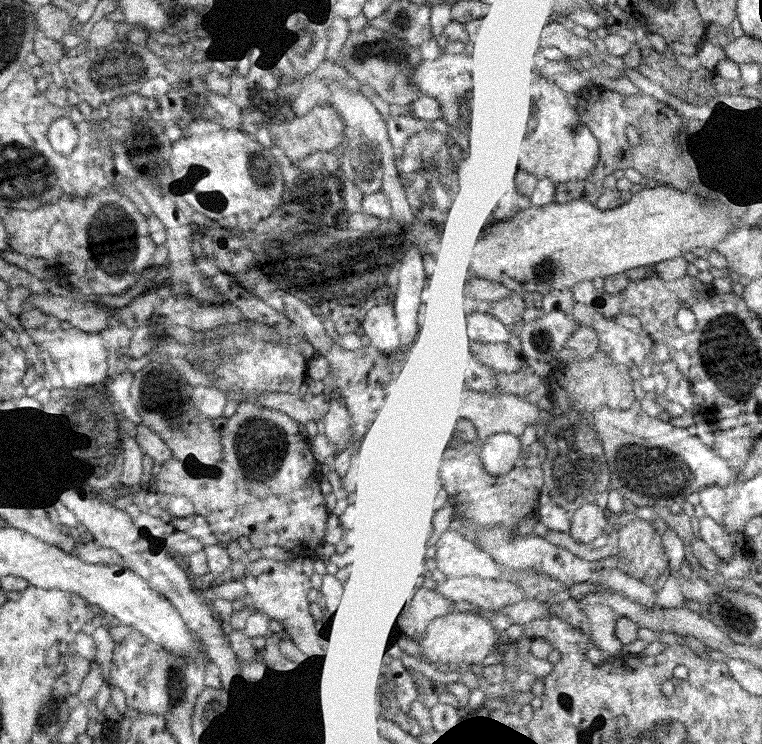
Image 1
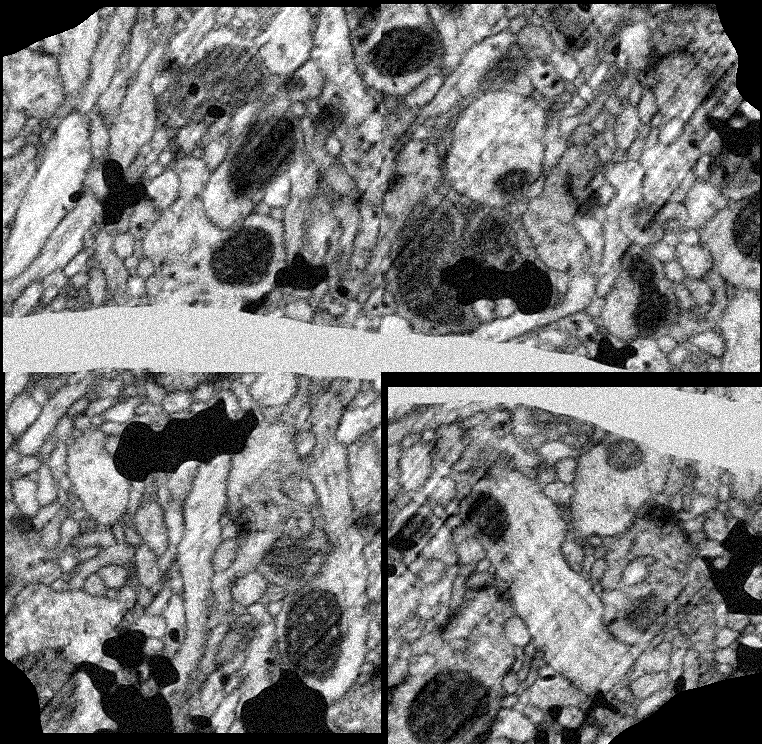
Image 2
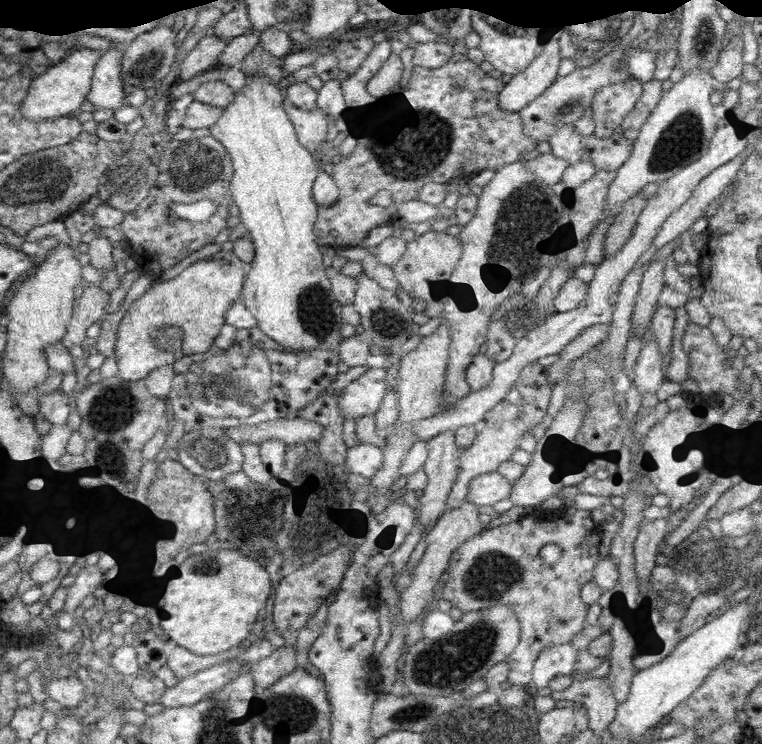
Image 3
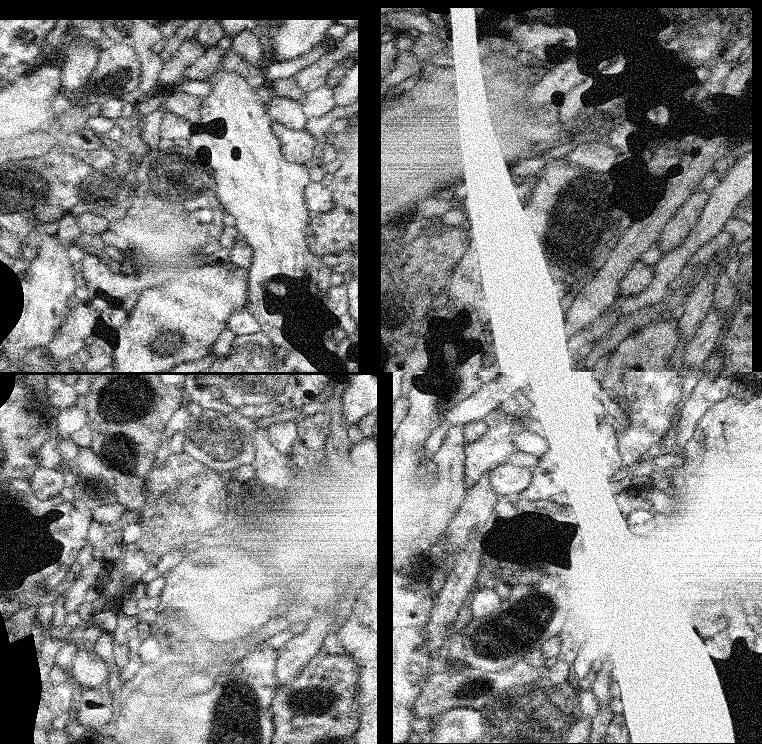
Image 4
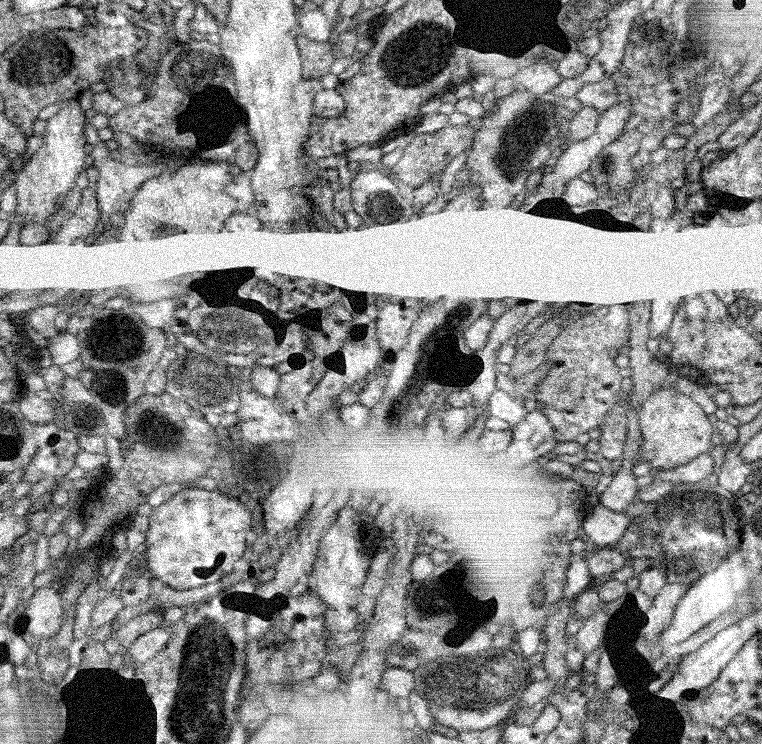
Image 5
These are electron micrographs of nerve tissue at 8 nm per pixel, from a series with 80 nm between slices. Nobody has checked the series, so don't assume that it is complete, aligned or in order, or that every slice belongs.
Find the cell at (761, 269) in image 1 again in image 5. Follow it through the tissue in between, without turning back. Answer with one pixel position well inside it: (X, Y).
(318, 61)

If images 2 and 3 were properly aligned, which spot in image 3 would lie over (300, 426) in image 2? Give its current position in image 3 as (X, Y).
(468, 448)

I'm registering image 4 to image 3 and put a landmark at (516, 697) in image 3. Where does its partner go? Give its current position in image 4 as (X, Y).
(561, 677)

